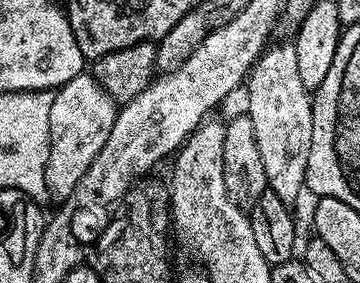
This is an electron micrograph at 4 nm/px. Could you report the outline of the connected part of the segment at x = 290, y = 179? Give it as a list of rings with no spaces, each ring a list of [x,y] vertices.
[[[284,42],[281,48],[268,48],[257,55],[246,80],[248,108],[246,115],[252,120],[254,138],[258,142],[258,154],[262,154],[262,166],[266,170],[268,188],[286,205],[295,205],[304,178],[309,175],[308,154],[312,141],[313,97],[310,89],[302,86],[298,78],[298,54],[295,43]]]

